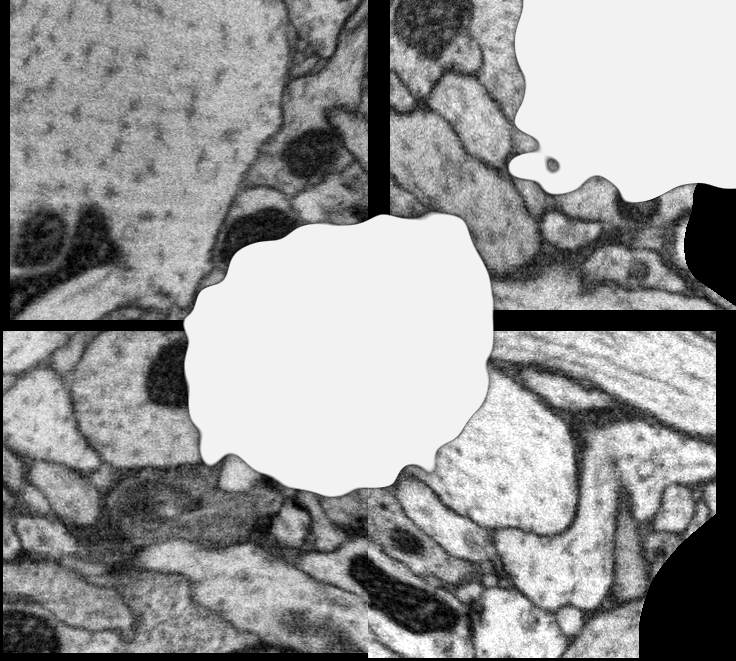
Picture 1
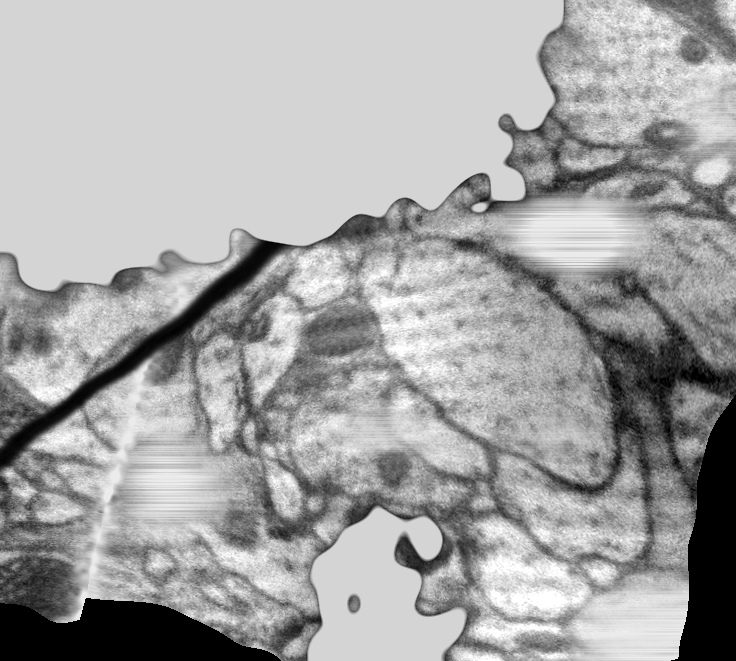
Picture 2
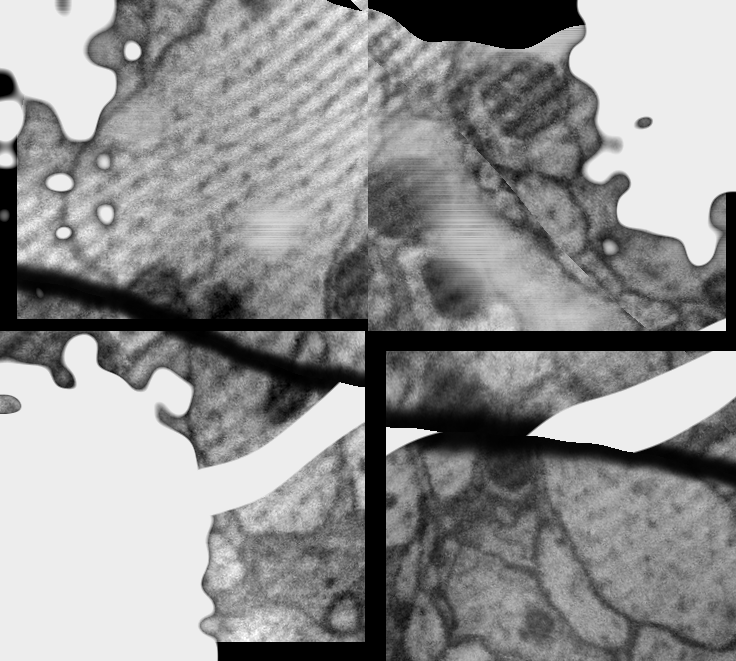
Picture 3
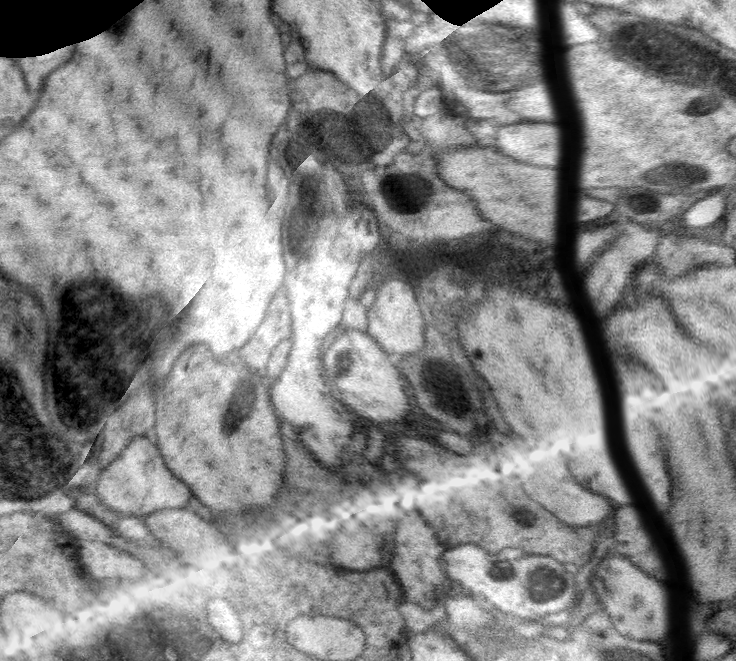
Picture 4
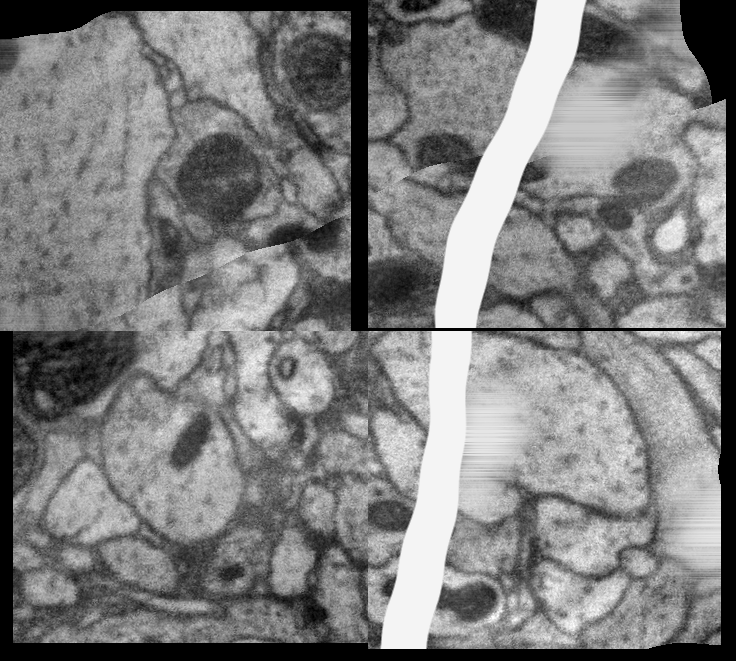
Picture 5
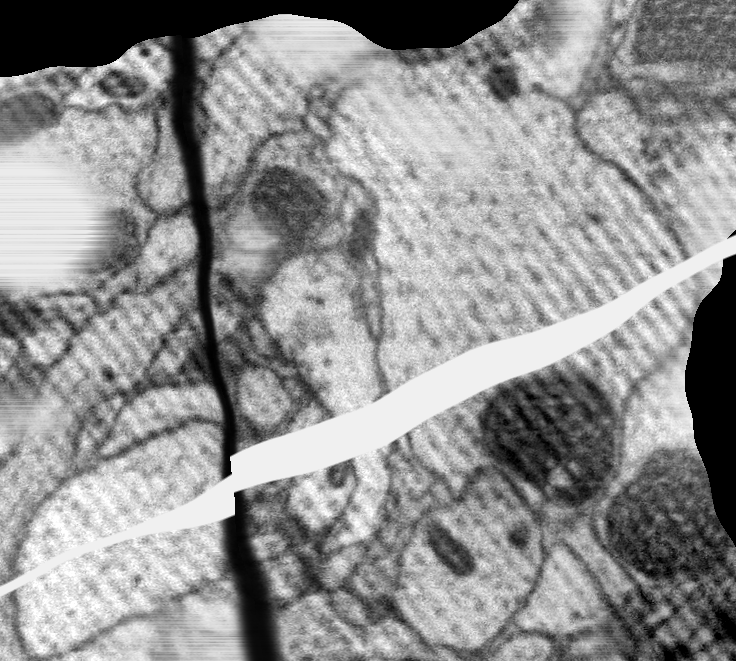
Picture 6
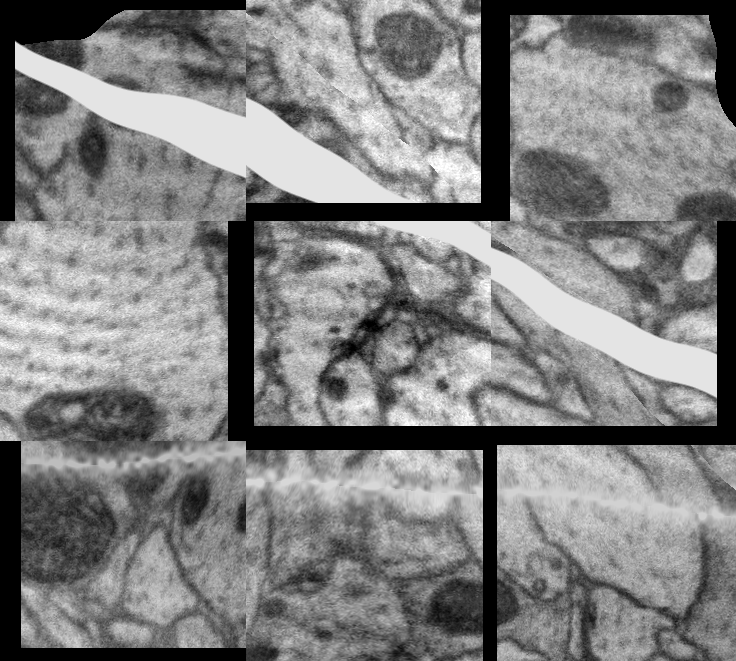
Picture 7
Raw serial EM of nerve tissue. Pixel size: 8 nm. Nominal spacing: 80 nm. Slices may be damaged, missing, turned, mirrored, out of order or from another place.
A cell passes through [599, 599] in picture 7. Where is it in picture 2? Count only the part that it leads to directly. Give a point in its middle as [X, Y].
[563, 520]

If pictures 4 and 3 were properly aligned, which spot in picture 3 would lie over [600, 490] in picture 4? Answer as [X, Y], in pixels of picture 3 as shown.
[616, 604]

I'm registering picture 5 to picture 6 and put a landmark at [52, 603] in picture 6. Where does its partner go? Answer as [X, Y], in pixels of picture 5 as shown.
[616, 472]

